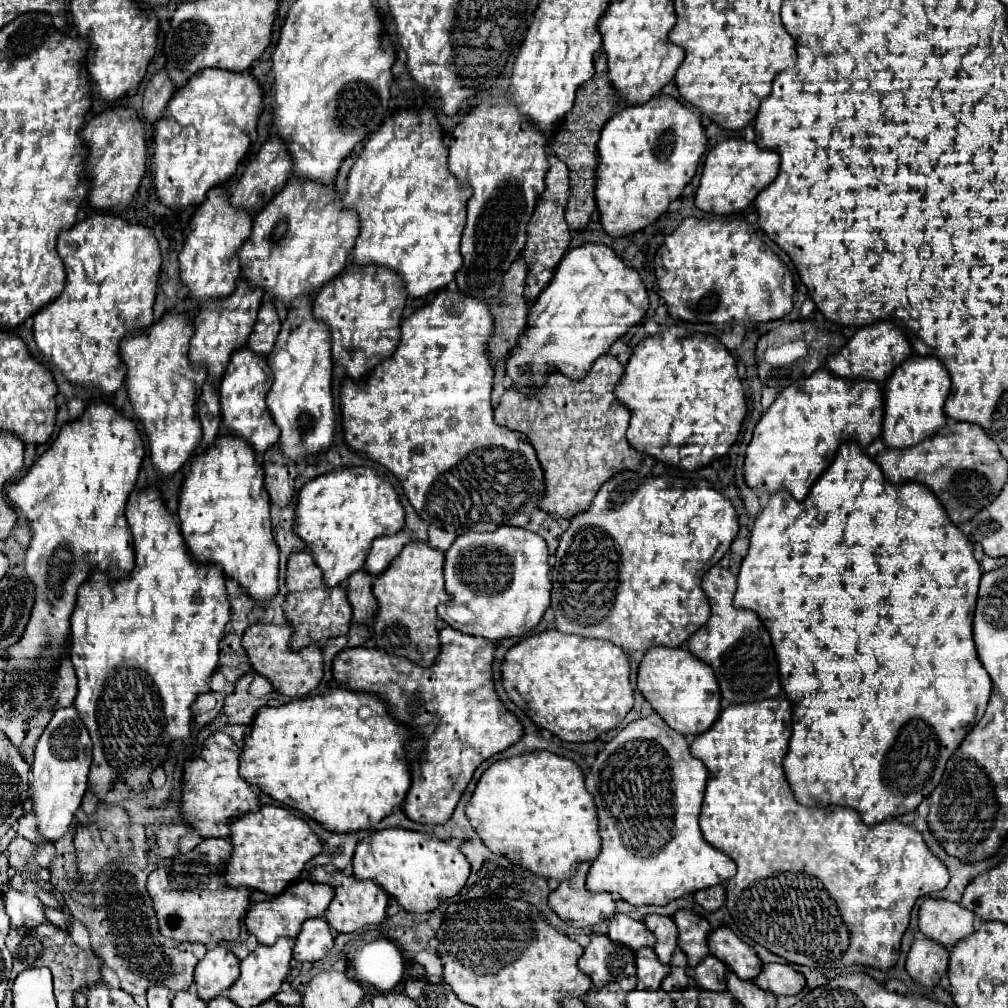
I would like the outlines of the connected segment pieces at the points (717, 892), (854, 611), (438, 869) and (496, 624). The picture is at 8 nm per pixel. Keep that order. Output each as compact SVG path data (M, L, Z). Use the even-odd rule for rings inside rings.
M713 885L709 889L701 889L701 891L695 893L695 901L705 911L717 911L725 901L725 887L723 885Z
M855 441L841 445L835 461L811 487L805 501L797 501L787 489L771 495L767 507L757 517L749 539L751 545L747 557L741 563L733 605L755 611L773 639L781 685L793 705L792 735L783 767L795 799L803 805L853 807L855 811L859 811L867 825L881 823L885 819L917 809L917 805L927 799L929 793L939 785L947 759L959 749L965 735L979 721L979 699L983 697L985 713L991 693L991 677L981 665L973 643L973 613L977 587L981 581L981 567L973 557L973 543L949 521L943 505L937 501L937 497L933 497L929 487L921 483L893 485L885 481L881 467L877 467L877 463L869 455L865 455L863 447L859 447Z
M401 827L371 833L359 841L353 855L353 875L357 879L371 879L381 885L405 911L413 913L433 911L439 901L457 895L467 883L469 873L471 865L457 847L437 837Z
M501 525L491 533L469 531L445 551L445 589L451 599L437 613L451 627L491 641L519 637L539 625L549 607L549 549L541 535Z

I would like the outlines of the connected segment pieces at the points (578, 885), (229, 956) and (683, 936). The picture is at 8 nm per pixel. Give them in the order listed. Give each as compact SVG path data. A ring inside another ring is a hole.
M589 861L581 863L577 873L561 881L559 887L549 895L549 907L575 927L599 925L615 913L615 901L611 893L589 893L585 889L585 877L589 871Z
M213 947L195 967L197 995L209 1003L213 997L229 989L239 977L239 959L227 947Z
M679 909L673 915L673 921L679 929L679 941L677 947L687 955L689 965L695 967L705 955L709 955L707 949L707 935L711 933L711 925L705 917L697 915L691 909Z

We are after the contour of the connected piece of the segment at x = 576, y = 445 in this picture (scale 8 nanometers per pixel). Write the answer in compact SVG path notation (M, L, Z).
M605 353L593 363L585 379L573 381L559 371L549 371L543 385L531 389L509 387L501 395L495 407L495 423L523 431L529 437L547 481L541 509L551 515L571 519L581 509L587 509L599 487L623 469L633 469L639 475L651 473L649 457L631 447L625 437L629 411L615 397L615 385L623 373L625 365L611 353Z

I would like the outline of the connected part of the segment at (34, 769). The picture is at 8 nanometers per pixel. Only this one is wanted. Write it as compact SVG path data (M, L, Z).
M73 705L57 709L35 745L35 759L31 765L31 803L37 819L37 833L43 841L53 843L67 833L87 791L89 765L91 739L79 713Z

